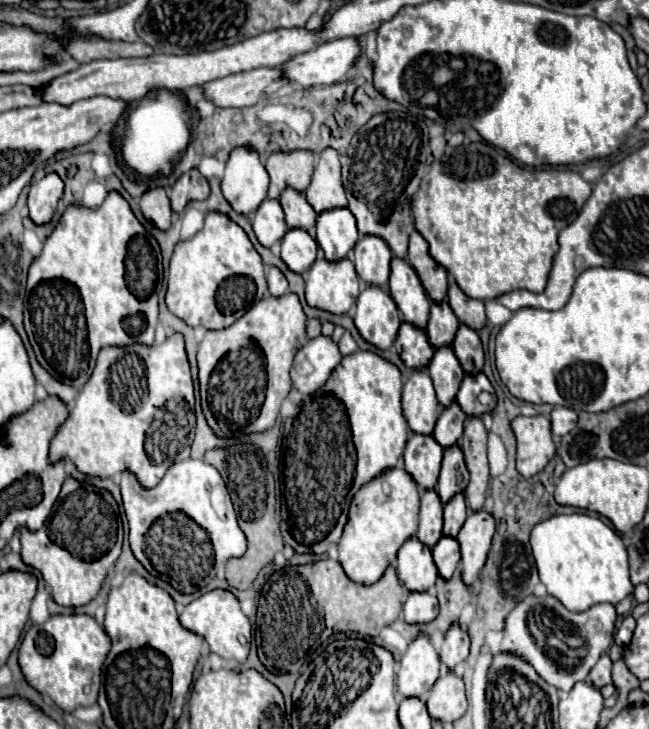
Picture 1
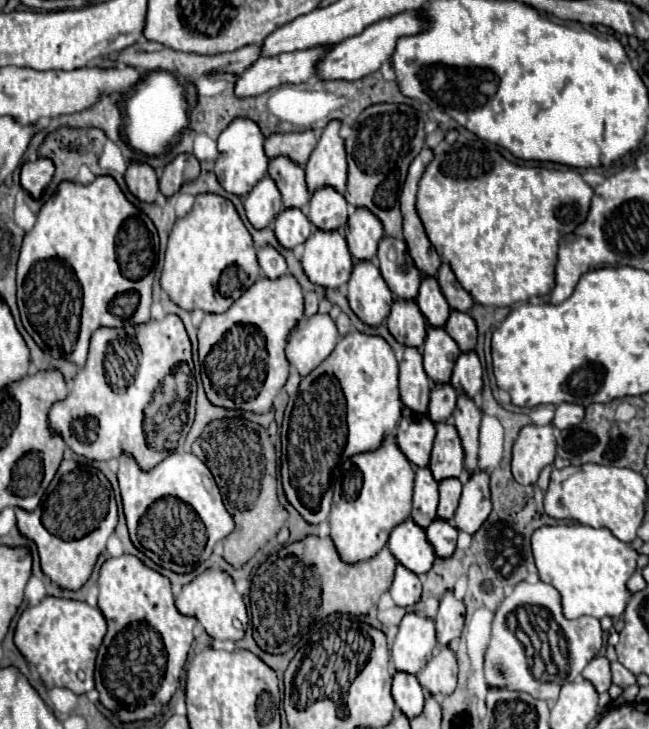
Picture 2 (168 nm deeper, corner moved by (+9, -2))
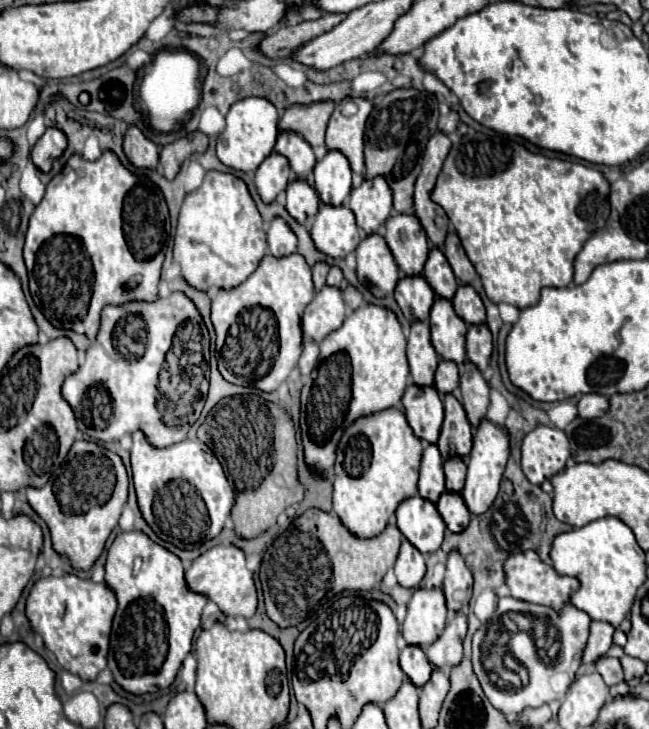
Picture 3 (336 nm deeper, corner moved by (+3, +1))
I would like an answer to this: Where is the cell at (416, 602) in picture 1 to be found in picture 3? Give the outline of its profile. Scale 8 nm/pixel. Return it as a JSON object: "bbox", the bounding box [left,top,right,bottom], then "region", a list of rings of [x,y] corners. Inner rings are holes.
{"bbox":[395,540,425,588],"region":[[[403,540],[395,562],[395,576],[403,588],[417,588],[425,576],[425,558],[407,540]]]}

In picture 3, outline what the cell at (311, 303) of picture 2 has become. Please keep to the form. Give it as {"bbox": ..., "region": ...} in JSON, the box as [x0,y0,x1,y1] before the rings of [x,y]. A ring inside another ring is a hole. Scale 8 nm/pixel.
{"bbox":[313,264,329,292],"region":[[[315,264],[315,268],[313,268],[313,284],[315,284],[315,290],[317,292],[325,286],[327,272],[329,272],[329,266],[327,264]]]}

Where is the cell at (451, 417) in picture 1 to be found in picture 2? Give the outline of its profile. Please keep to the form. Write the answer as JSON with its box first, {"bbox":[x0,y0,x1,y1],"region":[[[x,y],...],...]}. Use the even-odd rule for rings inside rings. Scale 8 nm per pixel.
{"bbox":[427,383,457,423],"region":[[[451,383],[435,385],[431,391],[431,401],[429,401],[429,409],[427,409],[429,419],[435,423],[449,421],[451,413],[455,411],[455,401],[457,401],[457,393],[451,387]]]}

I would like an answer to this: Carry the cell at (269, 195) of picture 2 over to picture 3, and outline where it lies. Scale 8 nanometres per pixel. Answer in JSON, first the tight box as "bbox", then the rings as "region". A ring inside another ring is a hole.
{"bbox":[255,154,291,204],"region":[[[273,154],[257,168],[255,186],[265,204],[271,204],[281,192],[287,190],[291,182],[291,168],[281,154]]]}

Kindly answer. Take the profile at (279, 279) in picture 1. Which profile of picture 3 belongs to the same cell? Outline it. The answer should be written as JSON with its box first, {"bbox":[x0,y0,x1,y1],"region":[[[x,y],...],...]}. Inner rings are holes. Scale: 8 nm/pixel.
{"bbox":[267,218,297,258],"region":[[[275,218],[269,224],[267,244],[269,244],[269,252],[275,258],[285,258],[285,256],[297,252],[297,238],[295,238],[295,234],[287,228],[287,224],[281,218]]]}

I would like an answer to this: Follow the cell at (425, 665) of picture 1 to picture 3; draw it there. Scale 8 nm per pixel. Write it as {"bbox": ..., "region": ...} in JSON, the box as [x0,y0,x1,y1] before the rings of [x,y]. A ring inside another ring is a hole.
{"bbox":[401,588,447,646],"region":[[[417,588],[409,606],[401,634],[409,646],[431,646],[445,630],[447,608],[441,590]]]}

